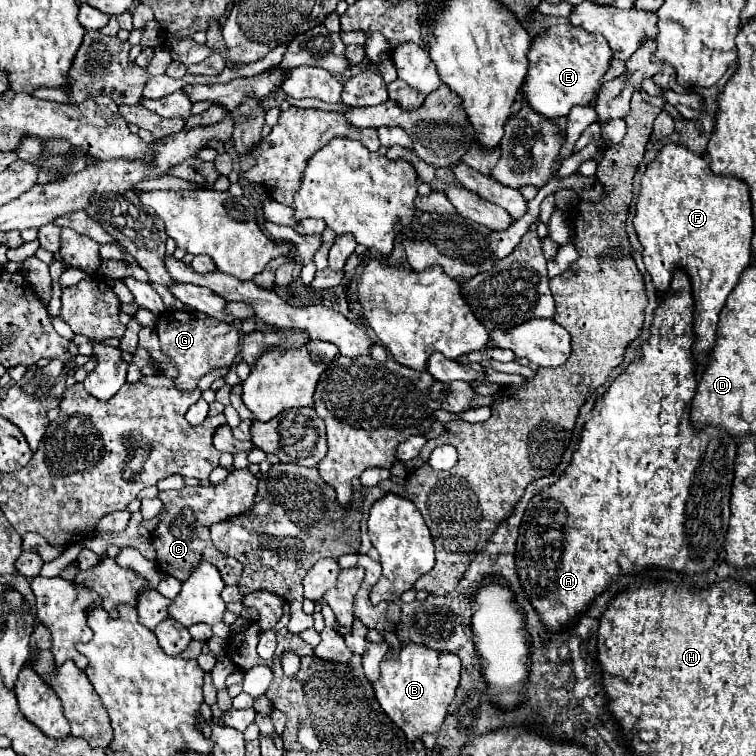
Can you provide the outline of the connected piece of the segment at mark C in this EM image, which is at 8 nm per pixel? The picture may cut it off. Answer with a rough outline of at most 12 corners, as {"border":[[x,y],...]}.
{"border":[[235,469],[209,487],[161,491],[153,531],[161,573],[187,581],[201,561],[225,585],[243,565],[209,527],[251,511],[257,477]]}

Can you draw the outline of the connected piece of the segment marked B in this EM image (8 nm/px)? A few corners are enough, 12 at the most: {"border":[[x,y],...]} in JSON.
{"border":[[409,643],[373,685],[413,743],[437,733],[459,687],[453,653]]}

